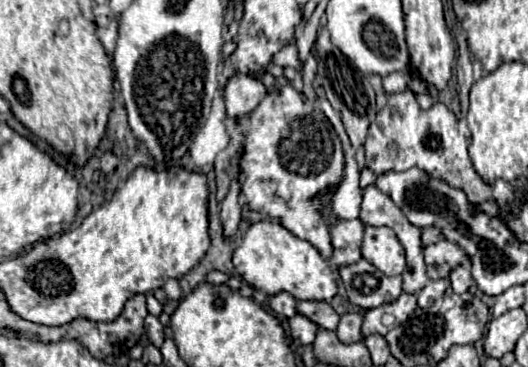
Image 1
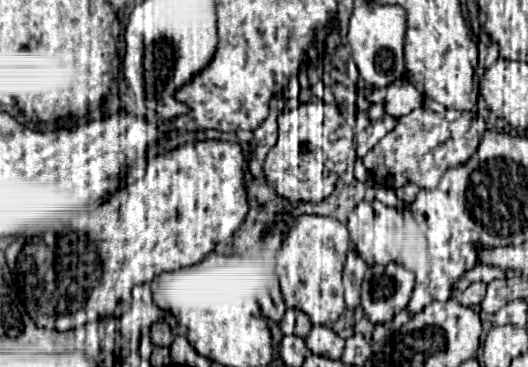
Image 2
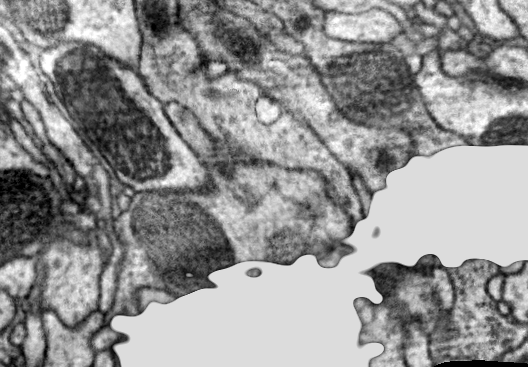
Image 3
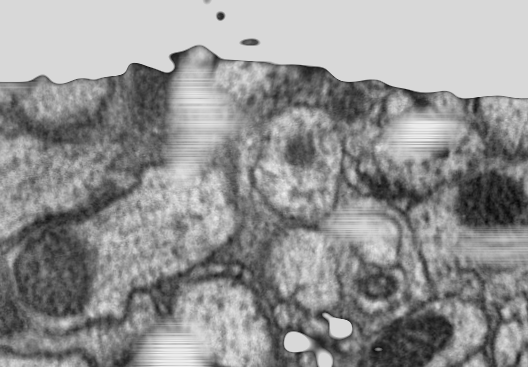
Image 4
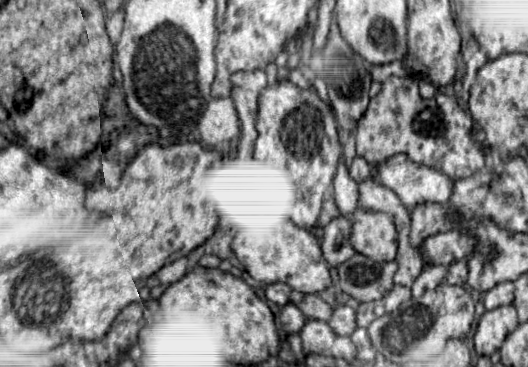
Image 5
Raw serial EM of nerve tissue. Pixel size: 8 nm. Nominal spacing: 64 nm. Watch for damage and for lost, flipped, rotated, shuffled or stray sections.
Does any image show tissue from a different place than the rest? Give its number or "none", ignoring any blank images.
3

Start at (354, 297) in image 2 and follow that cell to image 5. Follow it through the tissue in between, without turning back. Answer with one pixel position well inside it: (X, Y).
(336, 247)

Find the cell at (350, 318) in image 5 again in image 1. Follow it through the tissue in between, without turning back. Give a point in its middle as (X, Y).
(349, 328)

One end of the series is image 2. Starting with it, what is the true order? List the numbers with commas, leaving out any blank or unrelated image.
2, 4, 5, 1

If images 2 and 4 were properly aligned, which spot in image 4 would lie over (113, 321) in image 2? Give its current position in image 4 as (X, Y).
(115, 323)

